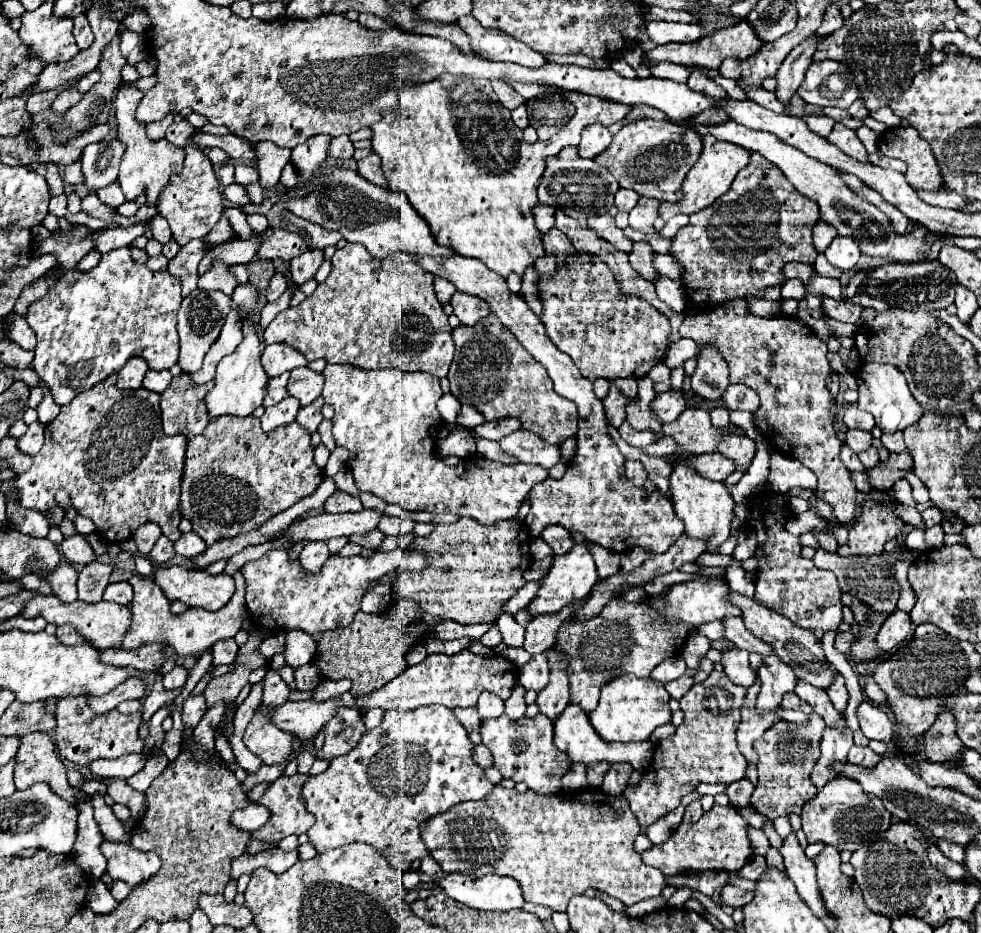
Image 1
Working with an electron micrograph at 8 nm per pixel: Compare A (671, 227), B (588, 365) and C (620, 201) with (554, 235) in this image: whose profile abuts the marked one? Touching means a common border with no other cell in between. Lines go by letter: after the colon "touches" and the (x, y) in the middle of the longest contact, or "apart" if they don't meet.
A: apart
B: touches (568, 261)
C: apart

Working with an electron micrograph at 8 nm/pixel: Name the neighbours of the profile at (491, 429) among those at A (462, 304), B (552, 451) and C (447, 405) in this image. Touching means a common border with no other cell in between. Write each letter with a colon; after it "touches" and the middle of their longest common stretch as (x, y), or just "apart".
A: apart
B: touches (509, 433)
C: apart

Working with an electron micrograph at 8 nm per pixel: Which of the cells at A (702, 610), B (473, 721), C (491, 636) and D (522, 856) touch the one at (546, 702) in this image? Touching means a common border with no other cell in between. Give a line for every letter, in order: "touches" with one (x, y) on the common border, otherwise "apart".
A: touches (564, 672)
B: apart
C: apart
D: apart

